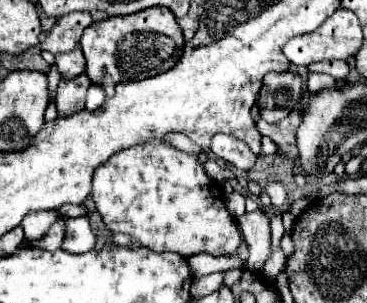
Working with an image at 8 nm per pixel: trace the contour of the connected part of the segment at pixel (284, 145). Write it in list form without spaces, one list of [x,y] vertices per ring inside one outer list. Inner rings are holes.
[[[301,100],[297,102],[297,108],[293,108],[293,112],[277,122],[277,124],[269,124],[265,120],[257,120],[257,130],[261,134],[267,134],[273,138],[273,142],[277,144],[277,152],[283,154],[285,158],[289,160],[297,160],[297,146],[295,146],[295,132],[297,132],[297,126],[301,124]]]

